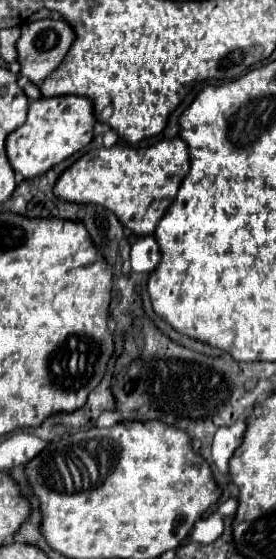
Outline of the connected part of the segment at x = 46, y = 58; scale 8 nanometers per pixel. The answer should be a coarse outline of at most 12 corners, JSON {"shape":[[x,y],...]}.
{"shape":[[65,20],[23,24],[19,74],[39,86],[67,56]]}

